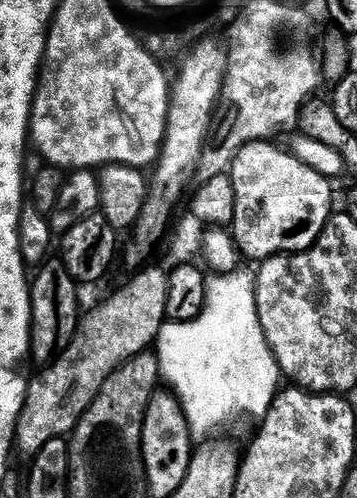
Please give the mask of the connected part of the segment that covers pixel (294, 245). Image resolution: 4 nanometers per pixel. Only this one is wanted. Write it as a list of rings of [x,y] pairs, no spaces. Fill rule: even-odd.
[[[254,140],[245,144],[228,164],[228,175],[236,196],[232,237],[239,253],[253,262],[267,260],[269,256],[281,256],[295,252],[307,252],[318,241],[318,235],[330,221],[331,181],[321,176],[316,169],[310,168],[297,159],[293,151],[277,148],[274,142]]]

